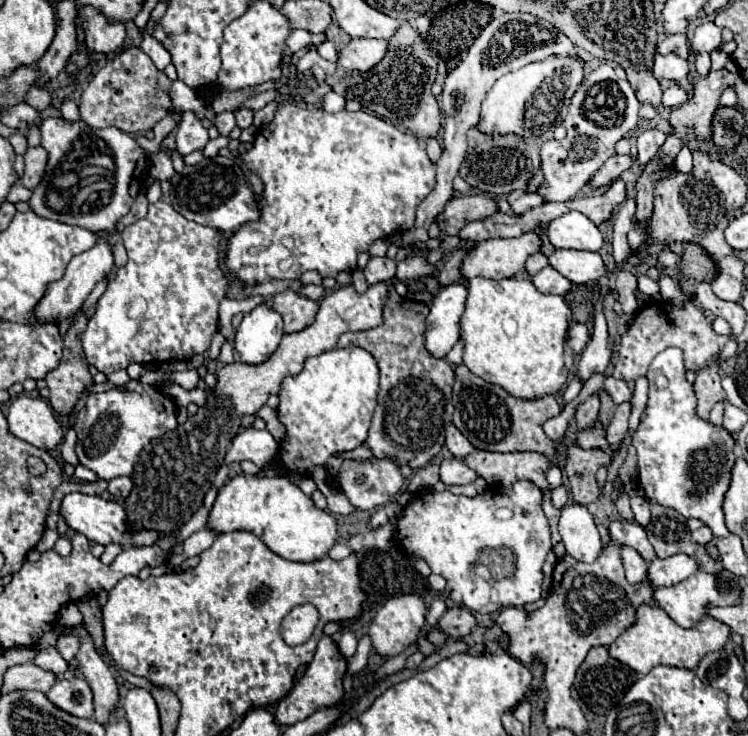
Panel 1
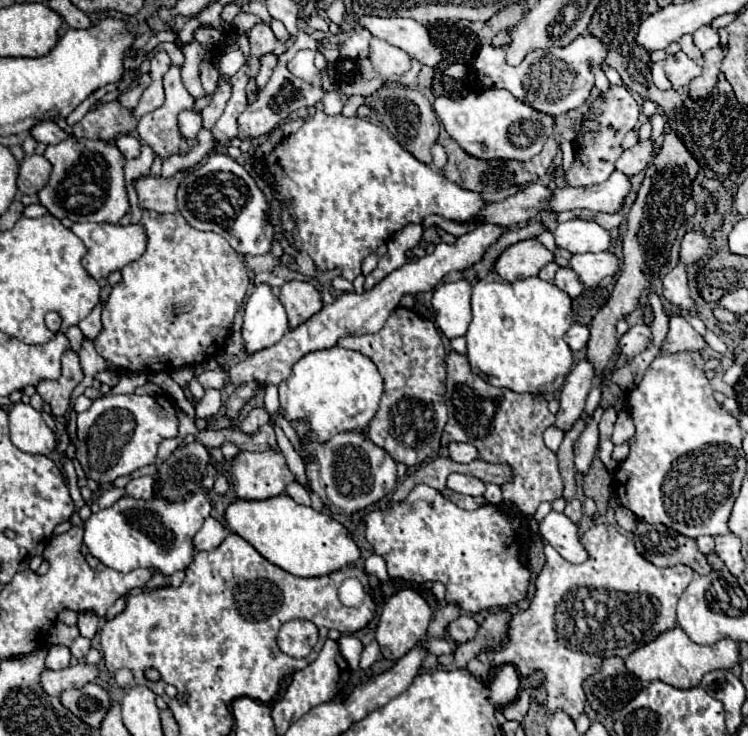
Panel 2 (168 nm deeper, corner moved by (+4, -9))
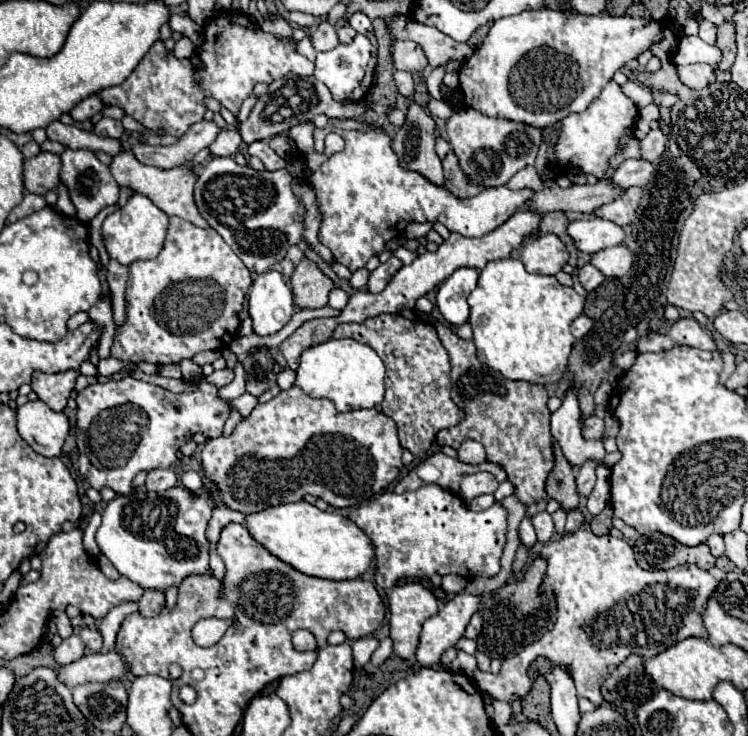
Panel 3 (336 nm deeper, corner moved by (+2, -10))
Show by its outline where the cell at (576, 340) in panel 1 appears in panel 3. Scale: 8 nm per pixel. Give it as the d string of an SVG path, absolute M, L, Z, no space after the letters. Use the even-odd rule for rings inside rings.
M581 314L581 316L577 316L577 318L573 320L573 324L571 324L571 334L573 334L577 340L581 340L581 338L591 330L591 326L593 326L593 320L591 320L589 316Z

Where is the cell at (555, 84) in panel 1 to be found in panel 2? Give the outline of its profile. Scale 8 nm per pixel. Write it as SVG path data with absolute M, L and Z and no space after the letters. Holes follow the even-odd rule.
M507 89L473 91L463 99L437 97L433 103L445 131L473 157L479 159L517 159L535 157L545 141L555 133L555 117L541 113L513 97Z

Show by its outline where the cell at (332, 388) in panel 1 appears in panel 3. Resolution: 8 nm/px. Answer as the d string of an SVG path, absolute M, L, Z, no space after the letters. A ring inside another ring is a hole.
M341 338L327 340L323 344L311 346L301 354L297 368L297 386L305 390L313 398L329 398L335 402L337 410L359 410L365 406L379 406L383 400L383 380L385 380L385 364L379 354L357 340Z

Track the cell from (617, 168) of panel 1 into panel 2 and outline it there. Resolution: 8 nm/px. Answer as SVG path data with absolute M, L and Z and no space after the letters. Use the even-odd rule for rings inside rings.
M651 141L637 143L635 147L623 151L623 155L615 163L615 169L625 173L627 177L633 177L639 171L643 171L651 159L653 159L653 145L651 145Z

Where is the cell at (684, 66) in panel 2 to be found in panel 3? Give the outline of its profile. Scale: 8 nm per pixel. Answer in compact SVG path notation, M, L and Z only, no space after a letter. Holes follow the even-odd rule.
M689 64L689 66L679 66L677 74L683 84L687 84L693 90L703 90L707 88L715 78L715 68L709 64Z

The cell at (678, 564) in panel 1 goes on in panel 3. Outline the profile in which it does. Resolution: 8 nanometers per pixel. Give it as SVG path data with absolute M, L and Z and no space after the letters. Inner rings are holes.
M577 530L563 538L551 540L549 544L543 546L541 556L547 558L549 562L545 586L541 586L541 590L551 592L555 596L557 622L549 634L539 638L535 644L527 646L511 660L505 660L501 666L501 674L481 672L479 668L471 674L471 680L477 684L477 688L483 692L491 692L493 698L511 702L511 696L517 696L522 700L532 686L527 674L529 664L537 656L547 656L553 664L569 666L569 672L573 674L577 686L577 694L589 698L595 706L599 706L605 702L601 696L601 684L629 654L641 654L643 658L653 658L685 638L695 636L707 640L703 610L707 606L707 600L713 596L713 592L719 586L719 580L711 576L707 570L701 570L697 566L677 566L673 570L661 570L661 572L641 570L633 560L633 548L625 540L613 536L595 536L591 530ZM677 590L691 590L695 596L691 602L677 602L679 600Z

